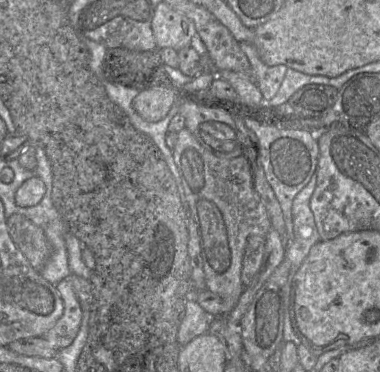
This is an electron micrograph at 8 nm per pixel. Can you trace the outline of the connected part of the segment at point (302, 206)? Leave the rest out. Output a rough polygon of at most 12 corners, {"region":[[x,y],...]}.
{"region":[[316,172],[292,203],[292,277],[321,240],[310,208]]}

